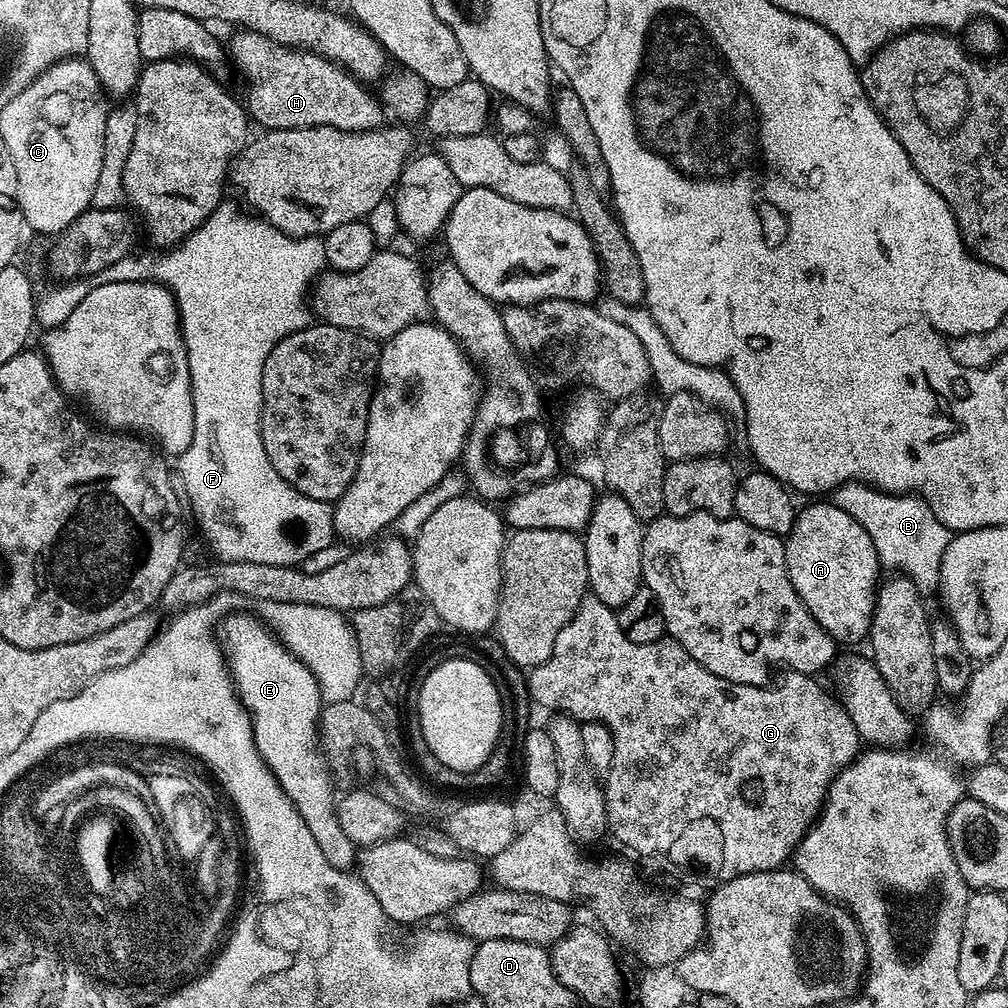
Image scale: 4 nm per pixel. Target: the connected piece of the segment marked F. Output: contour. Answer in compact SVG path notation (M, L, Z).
M228 202L221 203L216 212L198 230L177 244L167 254L152 256L139 256L133 254L124 260L114 262L102 273L107 282L130 282L131 280L155 280L172 290L172 296L176 299L176 305L180 311L180 333L184 335L184 345L188 351L188 365L190 366L190 382L192 383L192 397L194 398L194 438L190 446L178 458L180 464L180 476L184 479L182 492L186 497L186 504L192 507L196 515L196 524L204 531L204 540L212 547L212 552L217 561L233 560L234 562L266 562L267 564L287 564L300 566L306 558L318 554L318 550L326 550L334 542L336 531L332 521L333 505L327 500L315 500L306 498L297 488L290 486L270 466L270 458L266 458L266 450L262 446L262 434L260 433L260 407L262 406L262 370L266 366L266 358L270 358L270 350L282 342L290 334L307 328L310 323L310 304L304 299L309 299L310 289L320 279L326 268L326 250L324 241L320 236L287 236L282 230L278 230L273 224L263 218L251 220L244 212L239 212L234 205Z

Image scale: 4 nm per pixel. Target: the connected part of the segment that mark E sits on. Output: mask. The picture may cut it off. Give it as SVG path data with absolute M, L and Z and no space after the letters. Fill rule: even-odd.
M232 616L227 620L228 617L219 625L218 643L226 653L226 667L241 705L252 717L258 754L298 814L302 814L306 826L310 826L324 862L335 871L349 871L357 863L358 848L346 838L336 817L338 800L321 751L322 693L318 682L312 671L273 635L263 619Z

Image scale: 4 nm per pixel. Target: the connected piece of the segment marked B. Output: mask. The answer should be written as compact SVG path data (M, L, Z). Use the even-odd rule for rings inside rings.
M841 484L830 496L846 514L853 516L870 534L874 550L885 569L895 570L907 576L921 594L935 593L940 586L940 563L946 546L952 541L953 533L930 510L925 500L915 494L889 494L879 492L868 484Z

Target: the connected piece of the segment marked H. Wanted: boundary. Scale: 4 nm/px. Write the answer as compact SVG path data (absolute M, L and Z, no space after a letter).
M237 31L237 36L230 44L230 60L236 63L238 71L244 75L244 84L248 87L246 111L253 121L256 120L264 130L273 128L313 128L314 126L330 126L347 132L369 132L385 123L386 109L375 95L372 96L367 87L361 85L351 74L344 71L339 64L333 64L324 56L316 56L307 50L286 48L283 44L275 44L257 32Z

